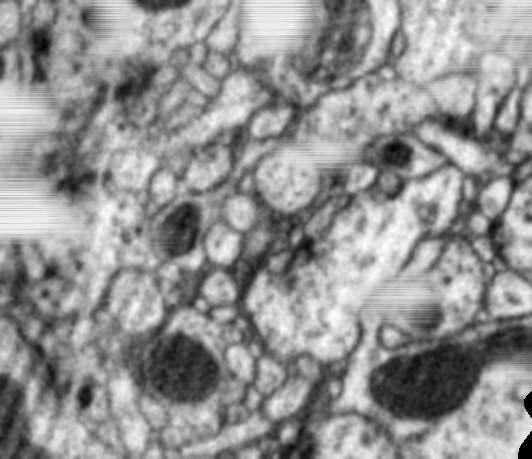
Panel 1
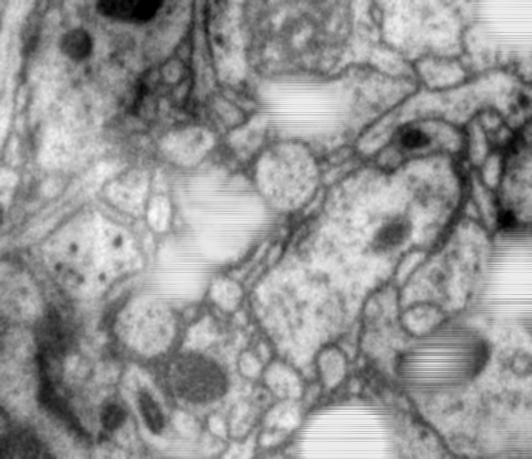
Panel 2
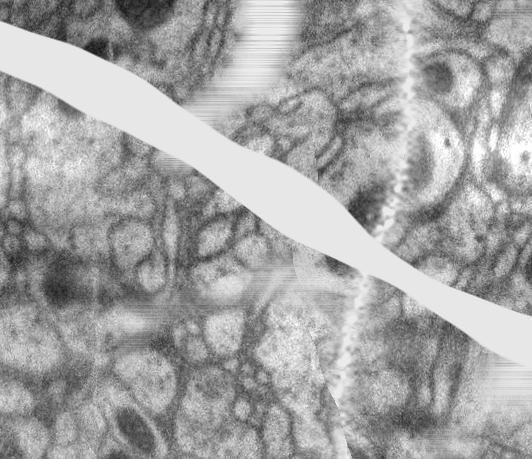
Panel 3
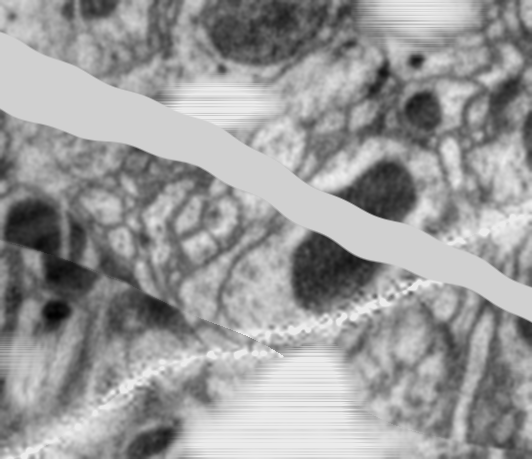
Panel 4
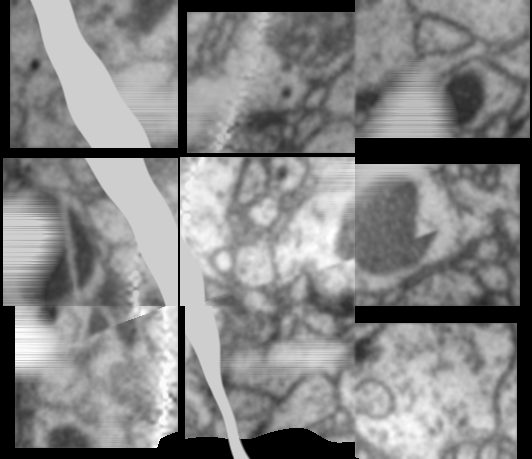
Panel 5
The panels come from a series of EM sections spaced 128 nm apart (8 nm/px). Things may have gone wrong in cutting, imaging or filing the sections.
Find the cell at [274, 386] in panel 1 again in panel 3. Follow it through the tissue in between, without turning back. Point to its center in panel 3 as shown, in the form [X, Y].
[278, 422]

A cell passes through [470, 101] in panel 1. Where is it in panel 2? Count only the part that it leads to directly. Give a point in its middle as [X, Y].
[436, 73]

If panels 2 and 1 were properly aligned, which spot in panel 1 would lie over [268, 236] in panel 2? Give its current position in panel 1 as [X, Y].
[267, 236]

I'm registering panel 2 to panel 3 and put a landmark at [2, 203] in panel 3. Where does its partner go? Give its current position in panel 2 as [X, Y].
[12, 141]

